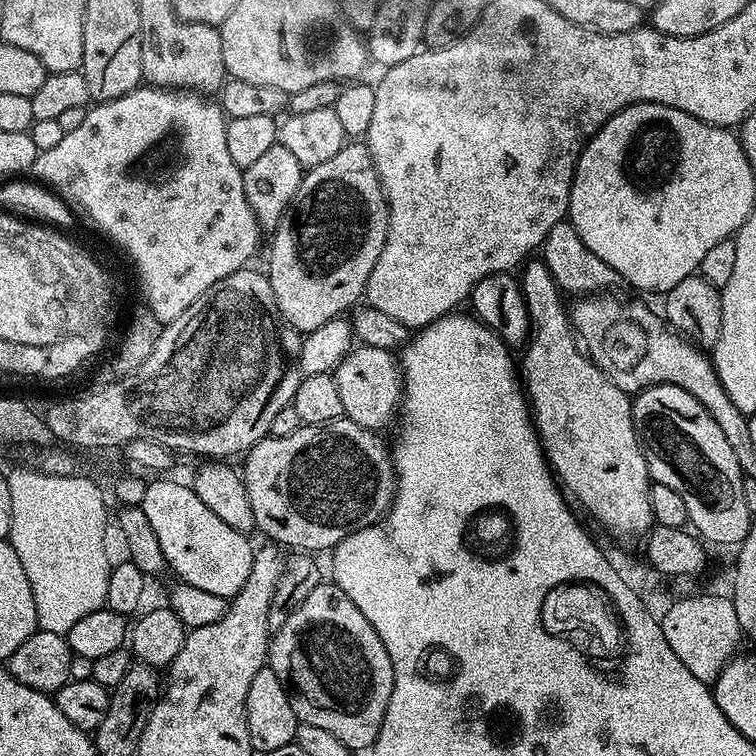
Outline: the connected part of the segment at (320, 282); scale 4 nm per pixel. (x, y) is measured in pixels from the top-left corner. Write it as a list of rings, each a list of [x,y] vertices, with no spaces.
[[[345,143],[344,148],[334,154],[334,158],[322,162],[322,166],[307,169],[301,175],[300,185],[288,203],[288,209],[271,233],[272,249],[268,252],[266,275],[274,290],[276,310],[283,323],[285,320],[300,334],[307,334],[336,317],[343,317],[357,303],[355,300],[365,295],[368,279],[378,262],[378,254],[382,254],[387,233],[388,200],[384,196],[367,143]]]

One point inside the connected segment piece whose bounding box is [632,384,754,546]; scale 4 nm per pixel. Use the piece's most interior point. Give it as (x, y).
(685, 449)

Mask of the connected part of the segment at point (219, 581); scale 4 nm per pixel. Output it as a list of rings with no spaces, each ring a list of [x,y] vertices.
[[[192,486],[186,492],[150,492],[142,505],[162,548],[166,565],[177,572],[183,583],[198,590],[206,590],[211,596],[231,598],[246,582],[250,574],[254,544],[243,532],[222,522],[198,498]]]

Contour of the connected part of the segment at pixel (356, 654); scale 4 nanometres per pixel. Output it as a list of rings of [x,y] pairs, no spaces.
[[[324,582],[306,594],[302,606],[298,606],[298,610],[286,618],[286,626],[282,626],[271,637],[267,667],[272,668],[274,674],[278,674],[278,678],[284,681],[299,723],[322,726],[322,730],[334,734],[334,738],[338,738],[338,742],[345,744],[349,750],[368,750],[376,743],[382,730],[382,718],[394,690],[394,666],[389,663],[383,665],[384,688],[380,688],[375,660],[384,659],[382,638],[378,638],[374,626],[366,622],[366,614],[362,614],[362,610],[358,610],[358,606],[346,598],[336,583]]]

